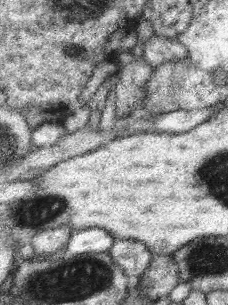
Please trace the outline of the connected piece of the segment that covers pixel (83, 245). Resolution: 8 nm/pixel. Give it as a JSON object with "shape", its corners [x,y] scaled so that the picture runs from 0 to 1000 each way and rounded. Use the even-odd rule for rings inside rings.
{"shape":[[[390,748],[390,754],[325,754],[325,767],[298,807],[285,813],[285,833],[434,833],[482,820],[504,800],[509,780],[487,774],[469,754],[443,748]]]}

